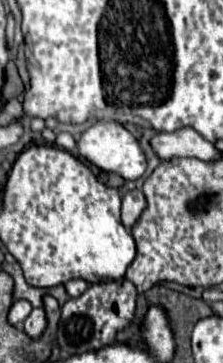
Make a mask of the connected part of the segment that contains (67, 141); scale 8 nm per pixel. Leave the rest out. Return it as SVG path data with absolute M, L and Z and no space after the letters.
M60 132L60 134L56 136L56 146L62 148L62 150L68 150L68 152L74 152L74 148L76 148L76 140L72 138L72 134Z

